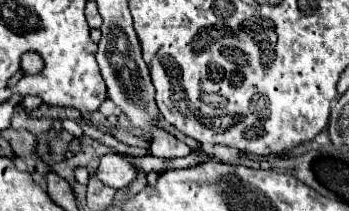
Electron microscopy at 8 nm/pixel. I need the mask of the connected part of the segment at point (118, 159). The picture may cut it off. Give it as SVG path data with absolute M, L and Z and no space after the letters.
M106 154L100 158L100 166L96 170L98 178L112 188L126 188L136 180L138 168L122 154Z

